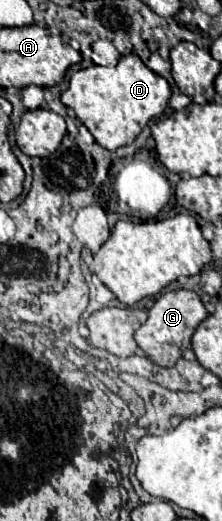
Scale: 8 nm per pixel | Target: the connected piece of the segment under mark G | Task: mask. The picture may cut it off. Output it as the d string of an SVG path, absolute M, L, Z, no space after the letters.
M176 289L160 295L148 311L146 323L134 333L134 341L146 353L146 357L158 367L174 367L182 353L190 347L190 339L196 327L206 319L206 309L200 297L188 289Z

